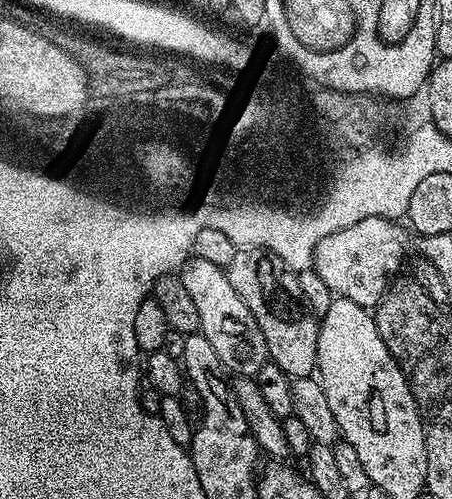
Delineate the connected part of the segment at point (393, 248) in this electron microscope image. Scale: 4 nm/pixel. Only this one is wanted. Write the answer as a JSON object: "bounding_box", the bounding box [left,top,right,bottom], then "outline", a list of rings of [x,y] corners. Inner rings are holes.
{"bounding_box":[312,215,406,308],"outline":[[[376,215],[359,221],[359,225],[339,229],[339,233],[331,233],[331,237],[319,241],[313,254],[312,270],[323,277],[327,289],[331,289],[336,298],[350,299],[360,307],[376,308],[394,282],[393,274],[405,259],[406,228],[402,227],[394,220]]]}

